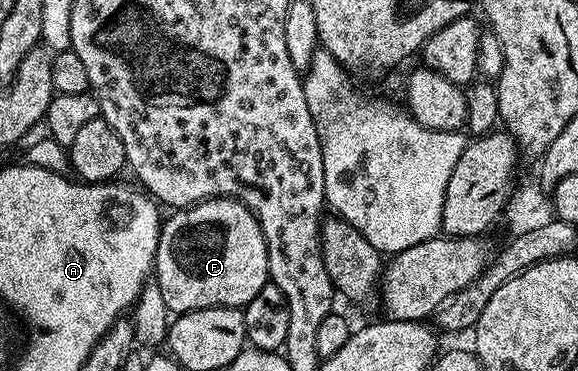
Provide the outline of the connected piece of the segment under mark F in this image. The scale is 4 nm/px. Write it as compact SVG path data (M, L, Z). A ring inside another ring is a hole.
M205 199L202 203L195 203L191 207L183 207L172 212L173 215L164 220L161 224L161 236L157 246L157 258L155 260L155 282L163 293L163 301L169 307L174 316L185 315L188 311L198 311L208 307L240 307L244 308L245 304L263 289L269 282L269 262L267 261L267 247L265 238L259 229L259 221L251 214L248 207L239 199Z

